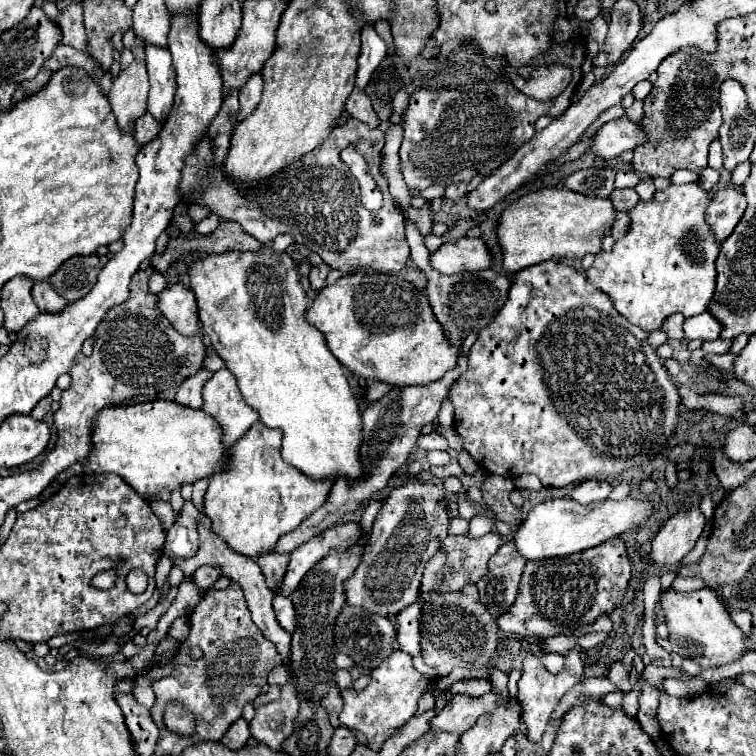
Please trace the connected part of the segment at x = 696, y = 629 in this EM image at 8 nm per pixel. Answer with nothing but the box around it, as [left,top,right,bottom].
[660,587,744,669]

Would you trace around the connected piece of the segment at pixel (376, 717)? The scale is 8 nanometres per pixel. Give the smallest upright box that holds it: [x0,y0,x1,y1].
[340,651,430,751]

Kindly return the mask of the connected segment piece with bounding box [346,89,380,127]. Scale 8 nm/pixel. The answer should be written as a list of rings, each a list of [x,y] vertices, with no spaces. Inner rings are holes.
[[[358,89],[352,91],[352,95],[346,101],[346,111],[350,113],[350,117],[366,123],[368,127],[378,127],[378,123],[380,123],[378,115],[374,113],[374,109],[370,105],[370,99],[364,91],[358,91]]]

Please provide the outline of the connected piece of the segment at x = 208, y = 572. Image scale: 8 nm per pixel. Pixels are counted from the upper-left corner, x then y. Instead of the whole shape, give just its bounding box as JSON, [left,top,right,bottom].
[192,565,220,589]

